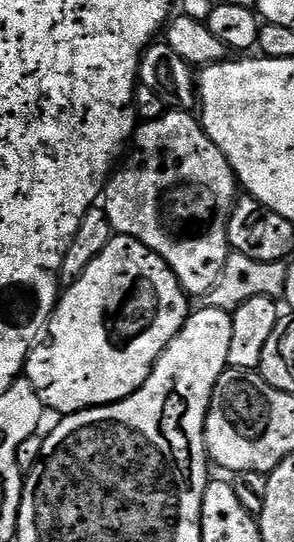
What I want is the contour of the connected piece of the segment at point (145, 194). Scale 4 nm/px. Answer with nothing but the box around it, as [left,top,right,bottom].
[102,110,238,297]

